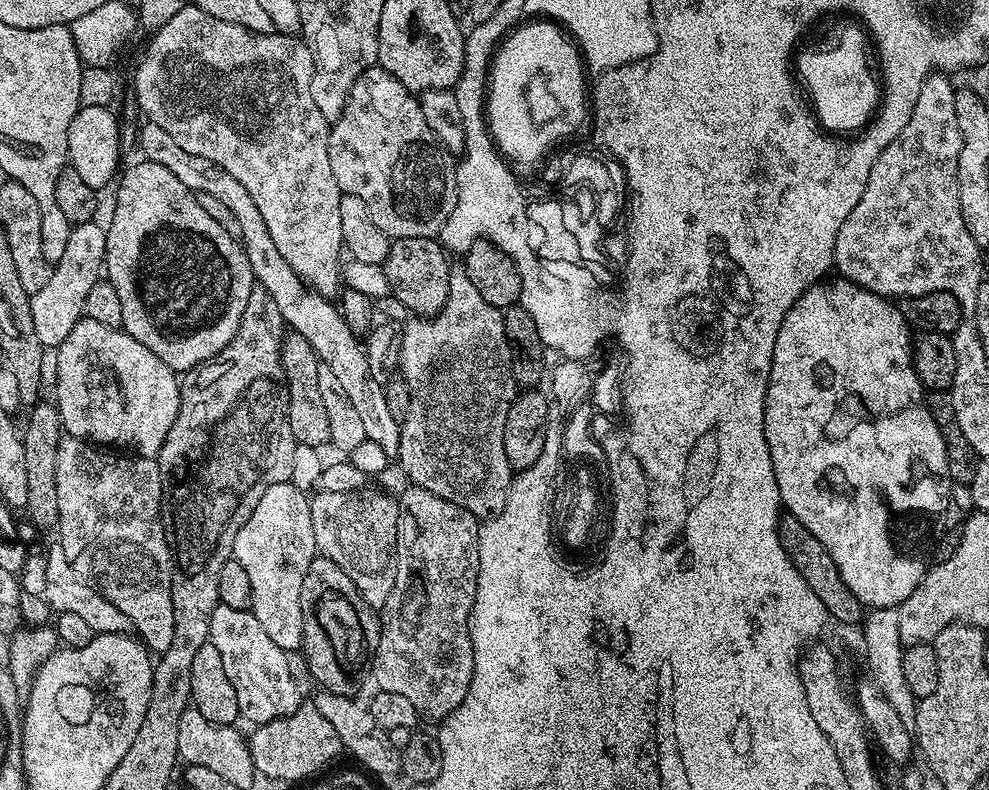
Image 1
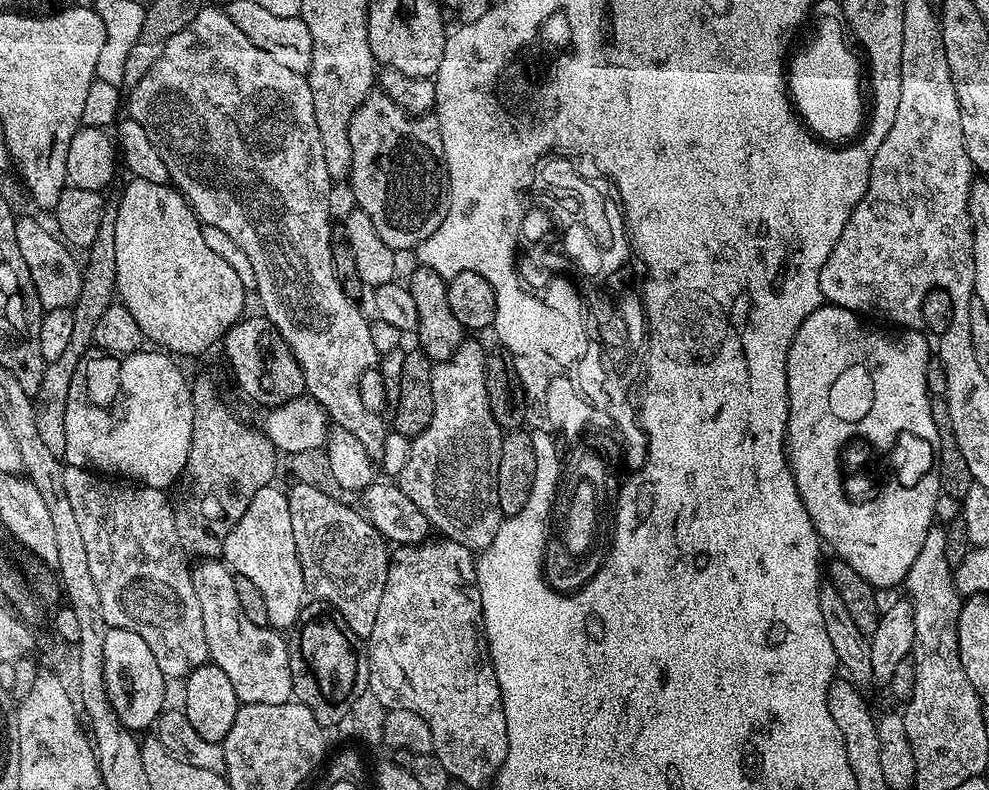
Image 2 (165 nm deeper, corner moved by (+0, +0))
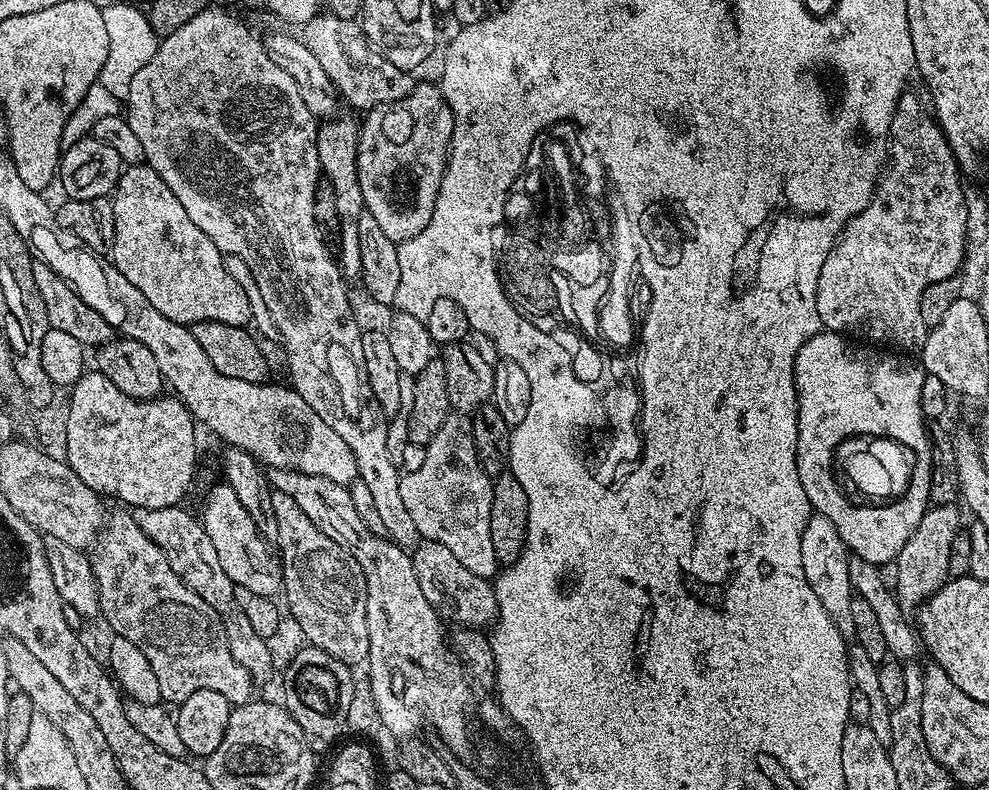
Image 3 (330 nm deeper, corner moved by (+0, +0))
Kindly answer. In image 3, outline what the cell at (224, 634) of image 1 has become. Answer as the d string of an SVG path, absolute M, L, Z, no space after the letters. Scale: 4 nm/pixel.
M184 506L175 508L137 508L134 515L138 526L146 530L146 534L166 554L170 566L182 578L182 582L198 598L207 602L224 622L224 629L230 642L230 654L234 654L234 662L238 666L246 666L253 681L260 682L272 672L272 652L268 649L269 641L258 635L250 626L246 614L242 614L242 606L236 601L236 588L232 580L222 570L222 562L218 562L218 554L214 551L214 542L210 542L210 534L206 534L203 523L196 520L184 509Z

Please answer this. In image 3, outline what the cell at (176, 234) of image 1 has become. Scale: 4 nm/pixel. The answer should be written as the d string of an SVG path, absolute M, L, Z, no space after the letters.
M147 163L125 167L110 199L114 206L111 267L126 274L166 318L187 326L222 322L239 328L251 321L250 298L226 270L225 253L194 226L182 202L174 198L174 190Z

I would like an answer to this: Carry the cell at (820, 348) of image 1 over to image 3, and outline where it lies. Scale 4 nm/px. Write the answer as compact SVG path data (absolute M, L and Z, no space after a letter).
M821 330L814 334L798 350L794 362L794 378L796 379L796 401L798 402L798 446L796 461L798 462L798 478L802 478L802 490L806 490L806 498L812 503L813 509L820 512L838 529L842 542L846 542L849 553L862 558L871 564L882 564L895 560L896 556L906 546L910 534L918 530L918 522L922 522L924 513L930 507L930 474L932 473L932 441L928 438L926 421L922 414L922 382L926 375L919 363L911 364L908 360L899 360L891 356L891 351L881 350L876 346L865 346L863 343L851 344L847 335L839 332Z

